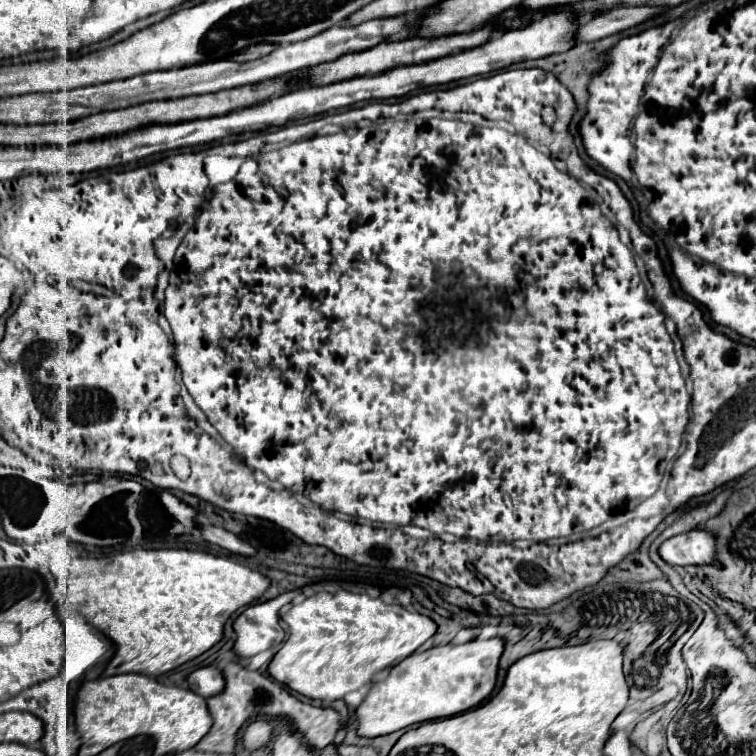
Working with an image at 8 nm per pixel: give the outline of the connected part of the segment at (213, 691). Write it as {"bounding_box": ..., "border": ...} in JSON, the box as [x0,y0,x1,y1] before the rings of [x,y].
{"bounding_box":[188,665,224,697],"border":[[[214,665],[200,667],[188,675],[188,685],[200,697],[212,697],[224,689],[224,675]]]}

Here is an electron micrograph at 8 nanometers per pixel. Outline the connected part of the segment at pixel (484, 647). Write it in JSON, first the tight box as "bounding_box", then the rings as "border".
{"bounding_box":[358,635,504,737],"border":[[[460,635],[450,643],[432,646],[428,640],[410,657],[390,669],[390,675],[374,683],[362,705],[358,707],[358,735],[380,737],[398,729],[430,721],[452,717],[482,703],[496,685],[498,661],[504,653],[504,639],[474,639],[460,644]]]}

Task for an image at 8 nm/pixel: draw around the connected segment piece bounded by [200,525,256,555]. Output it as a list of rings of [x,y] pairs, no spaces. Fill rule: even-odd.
[[[206,525],[206,527],[200,527],[202,531],[202,537],[214,545],[220,545],[232,553],[240,553],[240,555],[254,555],[256,549],[252,545],[248,545],[246,541],[242,541],[240,537],[236,537],[234,533],[222,529],[222,527],[212,527],[212,525]]]

